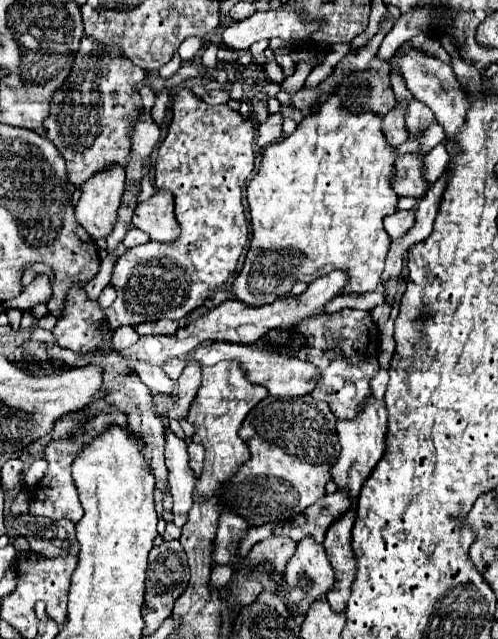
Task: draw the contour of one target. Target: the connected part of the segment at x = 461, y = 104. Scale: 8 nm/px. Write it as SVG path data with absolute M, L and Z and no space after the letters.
M411 49L411 51L417 51L417 53L397 57L399 71L407 79L407 89L413 93L413 97L421 99L433 111L435 119L445 129L447 137L455 139L459 133L459 127L465 123L471 101L467 99L467 93L463 93L461 83L457 81L457 75L453 73L451 65L445 65L443 61L439 61L435 57L429 57L427 53L421 53L419 49Z

